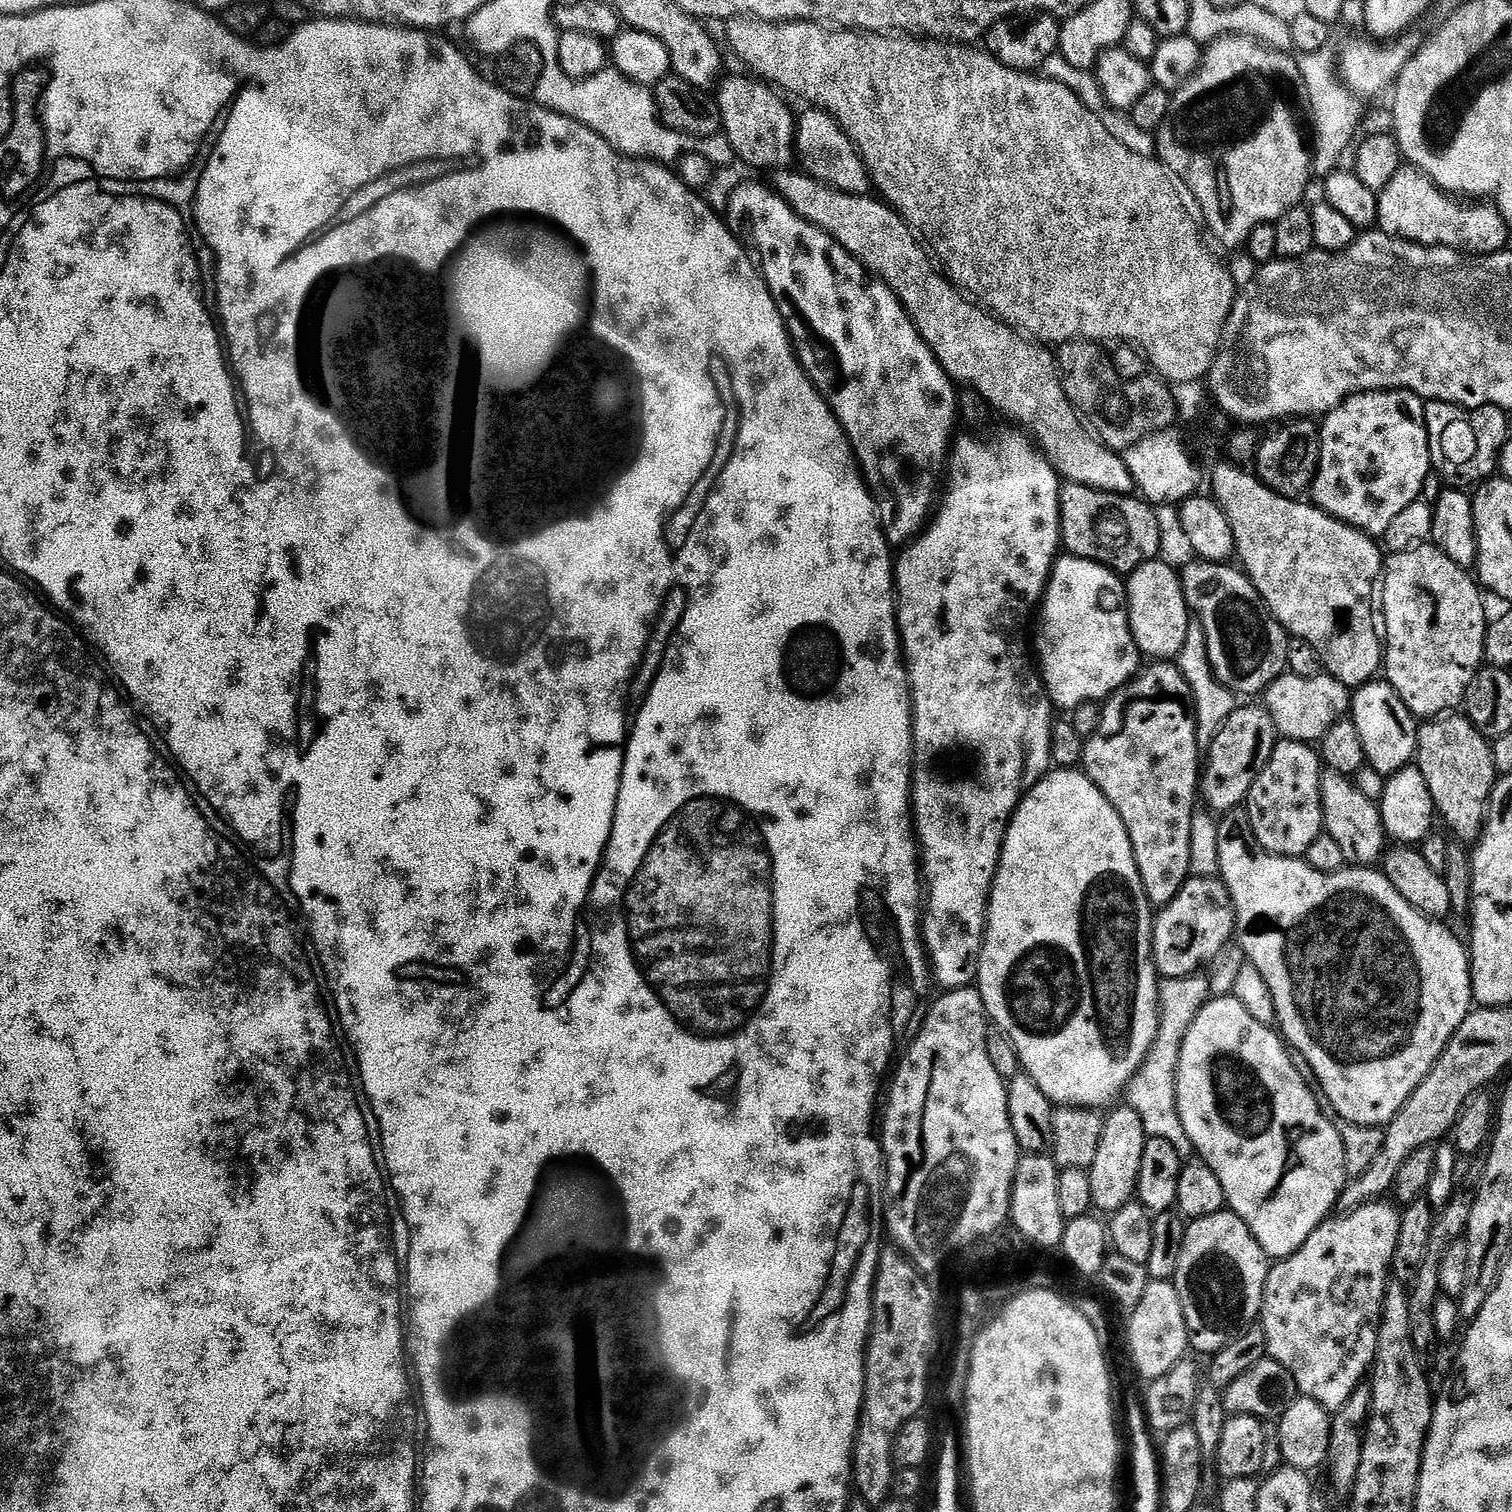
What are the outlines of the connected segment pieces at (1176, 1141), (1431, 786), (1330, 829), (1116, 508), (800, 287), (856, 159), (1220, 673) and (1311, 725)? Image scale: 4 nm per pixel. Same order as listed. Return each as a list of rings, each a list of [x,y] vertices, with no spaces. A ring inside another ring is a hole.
[[[1204,974],[1187,976],[1186,978],[1164,978],[1158,984],[1158,1003],[1160,1005],[1160,1028],[1152,1043],[1152,1048],[1146,1054],[1139,1072],[1132,1077],[1126,1089],[1127,1107],[1133,1108],[1142,1118],[1145,1137],[1162,1138],[1174,1145],[1181,1160],[1187,1162],[1193,1159],[1194,1149],[1186,1134],[1186,1126],[1182,1126],[1182,1118],[1176,1101],[1176,1071],[1180,1065],[1182,1042],[1194,1026],[1194,1018],[1208,1003],[1213,995],[1212,984]]]
[[[1448,714],[1419,725],[1415,759],[1422,778],[1426,778],[1433,809],[1444,819],[1447,831],[1460,840],[1479,841],[1498,779],[1489,740],[1463,715]]]
[[[1329,771],[1320,777],[1320,797],[1324,811],[1324,832],[1338,842],[1345,861],[1352,866],[1375,865],[1386,852],[1384,819],[1380,816],[1377,801],[1365,798],[1362,790],[1358,790],[1349,777]]]
[[[1071,482],[1060,485],[1060,534],[1071,555],[1093,560],[1117,574],[1130,574],[1160,553],[1161,517],[1146,514],[1146,502],[1135,495],[1119,496]]]
[[[740,184],[732,192],[732,197],[728,200],[728,216],[726,223],[728,229],[736,235],[737,240],[745,246],[752,244],[751,251],[758,261],[760,275],[768,283],[770,294],[778,306],[778,310],[784,319],[784,325],[788,328],[788,335],[792,337],[795,347],[803,350],[809,348],[812,352],[799,353],[800,365],[804,367],[808,377],[812,379],[817,390],[824,395],[825,402],[832,408],[832,412],[838,418],[838,422],[844,427],[844,432],[852,444],[852,450],[856,454],[856,459],[860,465],[860,471],[872,493],[876,498],[876,506],[880,514],[880,526],[884,530],[884,536],[889,545],[904,546],[909,543],[929,523],[930,513],[934,508],[932,495],[936,492],[936,472],[943,473],[946,468],[946,457],[950,452],[950,441],[953,439],[954,431],[952,427],[958,424],[958,392],[954,387],[953,381],[944,373],[944,367],[936,360],[935,354],[926,346],[926,342],[918,334],[918,330],[912,324],[904,307],[896,293],[892,292],[887,284],[875,282],[867,284],[864,281],[866,269],[860,261],[855,260],[850,253],[836,240],[831,240],[829,236],[820,228],[814,227],[810,222],[806,222],[797,214],[794,209],[781,198],[779,192],[768,188],[764,184]]]
[[[808,110],[803,117],[799,117],[796,125],[796,151],[799,159],[804,159],[803,171],[811,176],[813,180],[819,180],[822,184],[828,184],[831,188],[837,188],[839,192],[845,192],[851,196],[866,196],[873,191],[874,185],[871,176],[868,175],[868,167],[856,151],[856,145],[852,139],[840,129],[839,124],[823,110]]]
[[[1258,593],[1253,596],[1238,596],[1238,594],[1212,594],[1212,614],[1198,610],[1191,612],[1198,621],[1199,631],[1204,634],[1208,647],[1208,657],[1215,676],[1223,688],[1228,689],[1232,684],[1240,684],[1250,678],[1256,670],[1262,668],[1264,660],[1272,650],[1272,630],[1279,622],[1264,606]]]
[[[1285,674],[1262,693],[1263,707],[1274,718],[1277,733],[1286,740],[1319,741],[1340,720],[1349,715],[1353,693],[1334,677],[1321,674],[1314,678],[1298,678]]]

